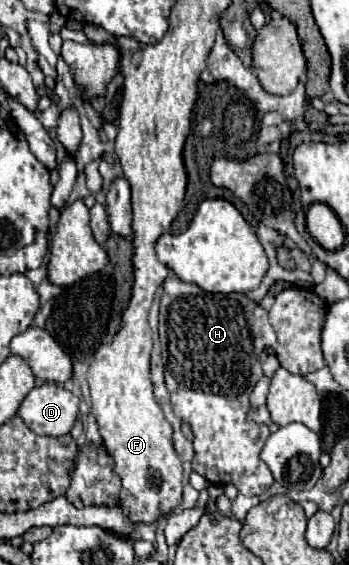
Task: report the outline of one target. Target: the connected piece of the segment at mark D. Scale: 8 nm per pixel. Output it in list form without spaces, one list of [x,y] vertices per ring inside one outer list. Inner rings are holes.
[[[60,384],[34,386],[22,400],[18,416],[26,426],[44,436],[64,436],[78,418],[78,398]]]

